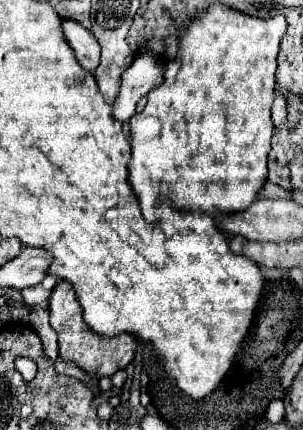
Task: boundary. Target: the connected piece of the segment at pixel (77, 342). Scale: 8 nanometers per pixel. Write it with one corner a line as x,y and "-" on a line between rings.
60,280
52,294
50,294
50,324
58,332
58,344
60,344
60,358
64,362
74,362
78,368
82,368
88,374
94,374
96,378
102,376
112,376
118,370
124,370
136,352
136,340
130,334
120,334
116,338
104,338
94,334
84,318
82,318
82,306
76,300
74,288
70,282

